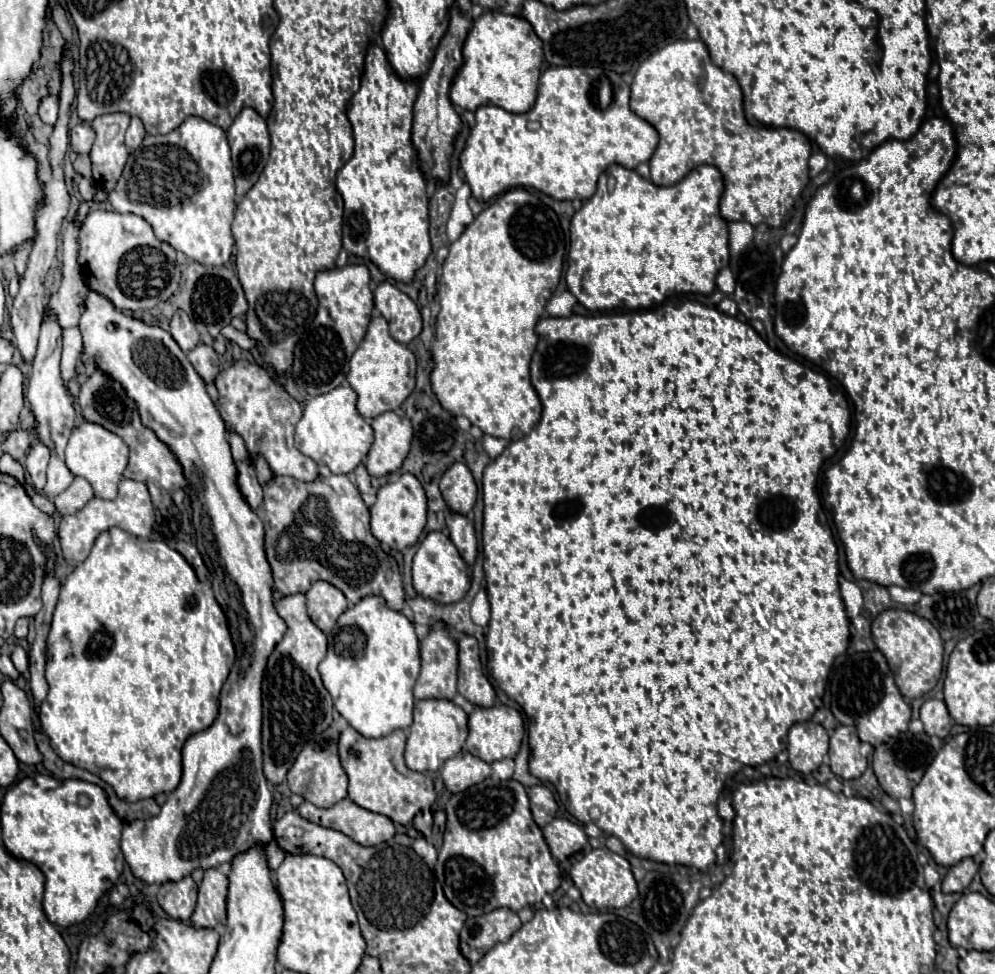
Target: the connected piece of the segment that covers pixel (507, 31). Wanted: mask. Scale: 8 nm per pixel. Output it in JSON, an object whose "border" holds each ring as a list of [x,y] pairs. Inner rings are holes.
{"border":[[[497,10],[473,20],[463,44],[463,64],[451,84],[449,98],[455,106],[475,112],[483,104],[501,106],[507,112],[529,112],[537,100],[537,80],[543,64],[541,40],[531,24],[519,16]]]}

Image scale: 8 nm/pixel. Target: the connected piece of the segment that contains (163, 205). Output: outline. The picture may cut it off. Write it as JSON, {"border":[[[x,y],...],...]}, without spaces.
{"border":[[[189,116],[169,134],[145,136],[143,144],[129,154],[115,190],[109,192],[109,202],[115,212],[131,212],[145,218],[153,226],[159,240],[171,244],[187,258],[201,264],[221,266],[231,258],[235,244],[231,234],[231,222],[235,216],[235,184],[231,168],[233,164],[225,130],[199,116]]]}

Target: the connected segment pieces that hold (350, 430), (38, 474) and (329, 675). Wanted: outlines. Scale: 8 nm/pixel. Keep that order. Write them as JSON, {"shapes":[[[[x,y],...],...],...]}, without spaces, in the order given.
{"shapes":[[[[339,386],[327,394],[307,400],[303,416],[295,428],[295,446],[317,464],[325,464],[333,474],[349,474],[363,462],[371,444],[373,428],[357,412],[357,394],[349,386]]],[[[33,444],[25,458],[25,470],[29,472],[35,490],[41,490],[45,486],[47,462],[49,462],[49,448],[43,444]]],[[[367,596],[359,604],[349,606],[333,630],[327,634],[329,650],[325,660],[319,664],[321,680],[333,698],[335,710],[361,734],[367,738],[383,738],[393,730],[405,730],[411,726],[413,712],[413,686],[419,676],[419,640],[415,636],[413,624],[405,614],[387,608],[381,596]]]]}

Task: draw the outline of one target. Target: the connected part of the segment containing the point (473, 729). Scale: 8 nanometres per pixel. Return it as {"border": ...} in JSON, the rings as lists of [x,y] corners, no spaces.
{"border":[[[503,704],[491,706],[491,708],[475,706],[473,712],[469,714],[465,746],[473,756],[479,756],[481,760],[487,760],[489,764],[501,758],[515,758],[521,746],[521,738],[523,738],[523,718],[511,706],[503,706]]]}

